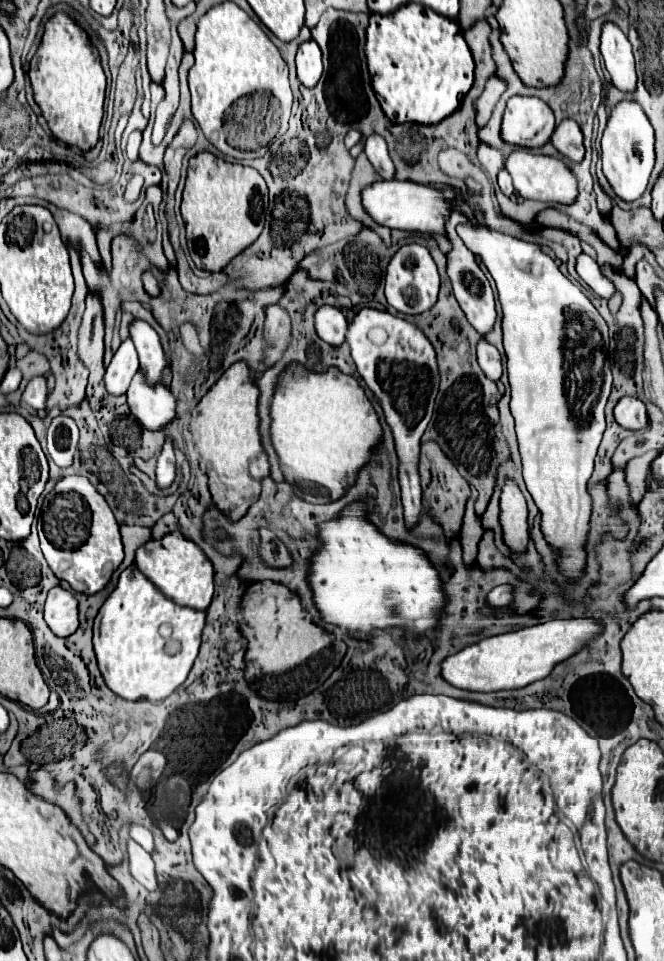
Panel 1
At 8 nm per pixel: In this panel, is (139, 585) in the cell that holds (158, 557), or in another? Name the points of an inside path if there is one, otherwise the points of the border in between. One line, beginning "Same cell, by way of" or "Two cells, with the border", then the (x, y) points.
Two cells, with the border (135, 564), (153, 581), (154, 586), (164, 596), (173, 600), (176, 604), (194, 608), (194, 610), (207, 611)

